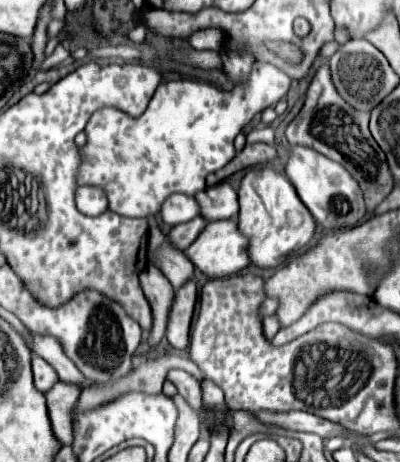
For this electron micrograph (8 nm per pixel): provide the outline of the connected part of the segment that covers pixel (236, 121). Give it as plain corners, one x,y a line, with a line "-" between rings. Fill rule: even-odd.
254,62
248,84
236,86
232,92
222,92
212,84
196,80
170,80
162,82
156,88
146,112
140,118
132,118
112,106
98,108
84,128
86,144
78,148
80,166
76,174
76,184
102,188
108,198
108,208
116,214
134,218
154,216
170,194
180,192
194,196
196,192
204,190
206,176
220,170
236,156
234,138
240,134
240,130
254,118
256,112
274,106
288,92
288,88
290,78
282,70
266,62

